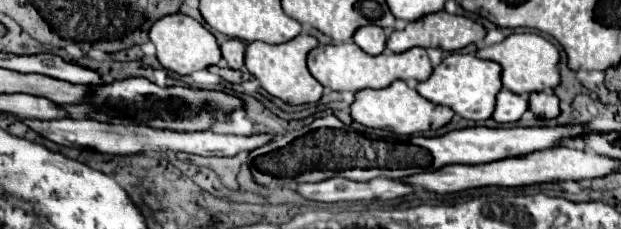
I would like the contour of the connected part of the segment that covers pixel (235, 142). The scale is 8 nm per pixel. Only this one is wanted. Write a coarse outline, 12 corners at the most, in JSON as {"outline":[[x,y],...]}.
{"outline":[[22,120],[44,138],[102,154],[236,156],[278,134],[216,134]]}

